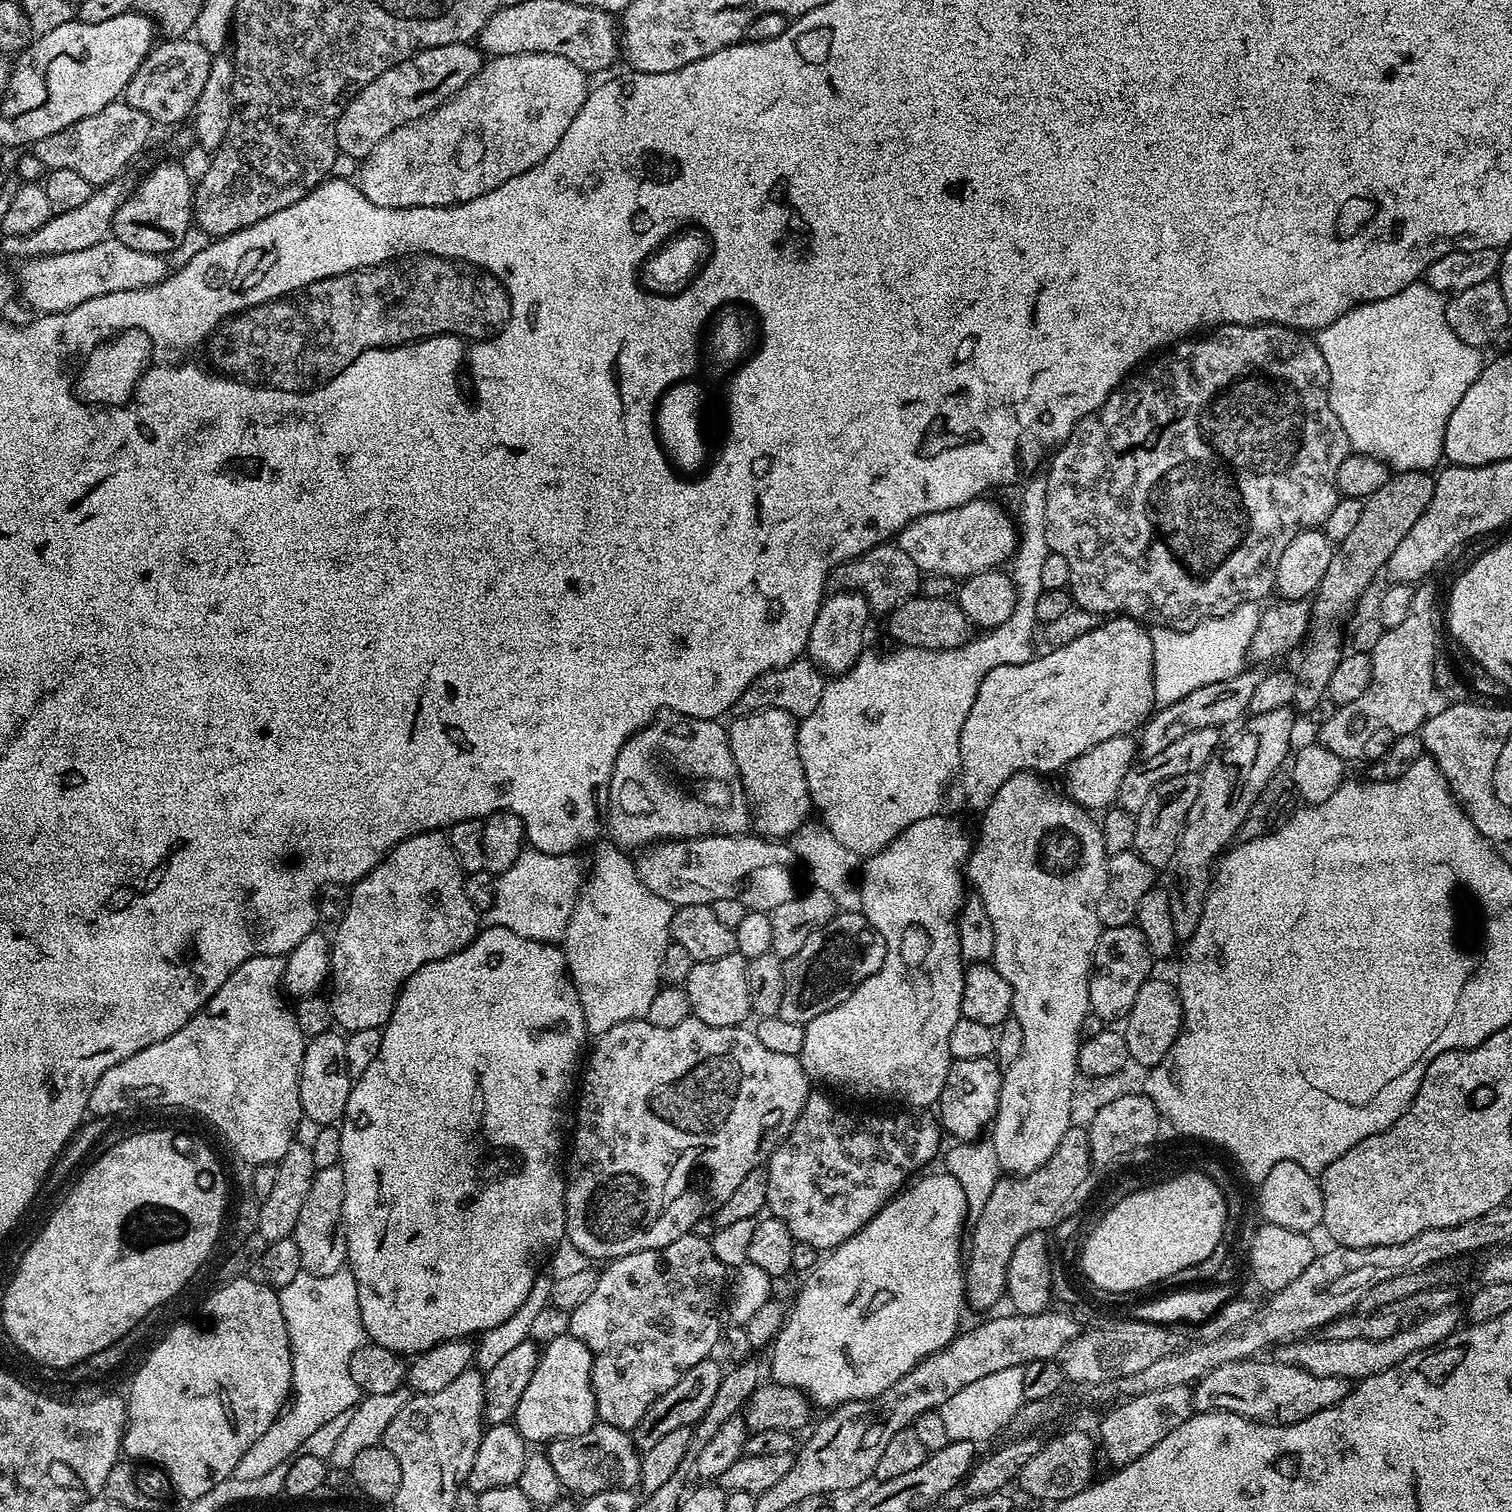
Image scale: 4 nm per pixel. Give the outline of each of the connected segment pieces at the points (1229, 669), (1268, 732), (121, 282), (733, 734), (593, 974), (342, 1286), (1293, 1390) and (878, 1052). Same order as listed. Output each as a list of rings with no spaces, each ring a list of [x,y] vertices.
[[[1243,604],[1230,614],[1202,621],[1185,632],[1169,628],[1148,628],[1154,666],[1154,698],[1157,705],[1172,704],[1190,690],[1210,682],[1222,682],[1245,671],[1249,648],[1258,628],[1261,609],[1256,604]]]
[[[1291,707],[1270,710],[1257,716],[1249,715],[1235,729],[1237,732],[1232,736],[1232,744],[1225,743],[1199,773],[1200,793],[1194,806],[1190,806],[1190,814],[1186,814],[1184,829],[1170,865],[1172,884],[1168,897],[1177,941],[1186,942],[1193,936],[1194,930],[1198,930],[1198,922],[1204,917],[1204,903],[1212,886],[1213,865],[1237,839],[1250,806],[1254,806],[1258,794],[1266,790],[1266,782],[1270,782],[1275,772],[1281,771],[1283,764],[1280,763],[1289,759],[1292,716]]]
[[[109,238],[98,242],[98,246],[89,246],[86,250],[70,250],[66,254],[50,254],[35,256],[32,260],[19,261],[20,269],[14,272],[18,281],[18,292],[33,308],[33,313],[47,314],[50,312],[65,312],[74,310],[74,306],[82,306],[82,302],[90,302],[90,298],[98,298],[102,294],[118,294],[122,290],[138,290],[154,286],[159,280],[169,275],[167,259],[158,254],[150,254],[146,250],[134,250],[126,246],[126,242],[118,242]]]
[[[767,708],[761,712],[752,712],[749,716],[737,716],[727,725],[726,731],[734,762],[738,766],[744,794],[750,805],[750,816],[754,828],[765,838],[788,838],[798,831],[809,819],[808,812],[813,811],[812,799],[806,786],[806,774],[802,770],[802,758],[798,758],[797,717],[786,710]]]
[[[604,838],[599,841],[591,849],[592,852],[592,872],[587,873],[583,886],[580,887],[580,893],[576,899],[576,905],[572,911],[570,922],[566,926],[562,937],[562,951],[564,960],[568,963],[568,974],[572,978],[572,985],[576,987],[578,998],[582,1002],[582,1010],[584,1011],[584,1027],[593,1037],[606,1034],[606,1030],[610,1030],[613,1026],[618,1026],[618,1022],[630,1022],[631,1020],[643,1020],[647,1017],[650,1010],[650,1001],[654,999],[654,994],[658,994],[658,990],[662,987],[660,979],[660,971],[662,970],[662,954],[666,954],[670,943],[670,922],[674,906],[670,902],[666,902],[666,898],[662,898],[658,894],[654,894],[640,880],[640,874],[637,865],[634,863],[627,851],[619,848],[612,843],[611,839]]]
[[[345,1266],[325,1276],[302,1270],[298,1278],[290,1281],[290,1286],[279,1289],[278,1295],[292,1355],[290,1407],[238,1458],[234,1473],[237,1480],[262,1478],[262,1474],[270,1474],[270,1470],[283,1469],[319,1428],[336,1419],[339,1421],[362,1399],[360,1388],[354,1386],[354,1378],[350,1378],[350,1358],[354,1358],[354,1350],[366,1342],[352,1269]]]
[[[1249,1358],[1238,1362],[1226,1362],[1226,1366],[1218,1366],[1210,1370],[1192,1388],[1192,1402],[1196,1412],[1233,1412],[1239,1416],[1251,1416],[1253,1420],[1265,1422],[1275,1421],[1277,1424],[1297,1424],[1299,1420],[1310,1418],[1314,1413],[1334,1406],[1350,1391],[1349,1381],[1341,1376],[1322,1377],[1310,1374],[1298,1366],[1278,1364],[1275,1359]]]
[[[937,814],[930,818],[922,818],[922,822],[914,822],[914,826],[906,826],[906,830],[902,830],[902,834],[898,834],[898,838],[894,838],[881,852],[877,852],[874,858],[863,863],[863,883],[860,884],[862,915],[874,926],[874,930],[878,930],[878,934],[882,934],[888,953],[877,972],[870,974],[870,978],[862,981],[850,994],[850,998],[846,998],[846,1002],[834,1006],[834,1010],[828,1010],[826,1014],[818,1014],[818,1018],[814,1018],[810,1023],[804,1025],[804,1037],[799,1058],[809,1081],[821,1080],[824,1084],[841,1084],[844,1088],[850,1087],[851,1084],[860,1084],[862,1095],[881,1096],[884,1100],[901,1100],[904,1106],[912,1110],[928,1110],[931,1109],[928,1108],[931,1104],[933,1107],[939,1101],[942,1084],[946,1082],[946,1074],[953,1061],[950,1054],[950,1034],[954,1031],[954,1022],[958,1022],[962,1018],[960,1007],[962,1006],[965,965],[961,963],[960,959],[956,922],[966,899],[964,884],[966,888],[966,865],[969,855],[970,836],[968,840],[963,826],[956,820],[947,820],[944,814]]]

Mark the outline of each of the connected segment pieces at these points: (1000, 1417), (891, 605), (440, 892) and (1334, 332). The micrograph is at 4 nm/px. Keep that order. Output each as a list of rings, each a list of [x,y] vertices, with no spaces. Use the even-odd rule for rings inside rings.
[[[1023,1368],[998,1370],[998,1374],[986,1374],[986,1378],[978,1378],[978,1382],[970,1382],[970,1386],[958,1390],[954,1398],[938,1409],[942,1423],[946,1425],[948,1439],[983,1442],[998,1435],[1003,1428],[1007,1429],[1014,1414],[1018,1414],[1025,1402],[1022,1394],[1023,1373]]]
[[[889,542],[886,544],[879,544],[870,549],[869,552],[863,552],[855,560],[845,560],[844,563],[832,569],[828,575],[829,593],[834,592],[859,592],[868,599],[869,609],[876,608],[881,614],[887,614],[901,604],[903,600],[908,600],[912,596],[917,595],[922,588],[922,573],[918,566],[914,566],[913,560],[902,551],[899,543]]]
[[[437,830],[434,832],[419,832],[416,836],[406,838],[384,857],[384,861],[381,864],[374,866],[374,870],[370,870],[370,874],[366,874],[361,880],[351,885],[348,893],[348,905],[344,908],[344,916],[335,925],[336,937],[333,935],[330,940],[332,945],[332,975],[330,977],[332,1018],[337,1025],[341,1024],[339,1027],[345,1033],[370,1030],[371,1028],[383,1029],[394,1010],[396,999],[400,997],[400,991],[403,990],[404,983],[414,973],[422,970],[422,966],[426,966],[430,962],[441,960],[455,952],[461,952],[476,937],[478,913],[474,906],[470,906],[470,898],[466,898],[466,890],[464,889],[465,875],[465,872],[458,866],[458,858],[454,858],[454,850],[450,850],[450,842],[447,835],[443,831]]]
[[[1426,282],[1398,290],[1390,298],[1359,304],[1342,318],[1321,328],[1314,339],[1326,358],[1330,406],[1346,430],[1349,449],[1361,456],[1381,460],[1396,472],[1426,472],[1435,469],[1444,456],[1446,422],[1466,390],[1474,386],[1486,363],[1481,349],[1470,346],[1450,330],[1446,322],[1446,300]]]

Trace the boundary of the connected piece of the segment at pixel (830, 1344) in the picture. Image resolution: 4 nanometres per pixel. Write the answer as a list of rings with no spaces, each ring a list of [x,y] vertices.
[[[940,1170],[933,1176],[921,1175],[913,1179],[903,1190],[896,1193],[887,1204],[881,1208],[879,1214],[870,1218],[862,1230],[858,1230],[846,1242],[842,1242],[837,1248],[831,1249],[821,1259],[820,1263],[807,1273],[804,1285],[796,1296],[796,1305],[791,1305],[788,1318],[784,1321],[782,1330],[776,1335],[770,1345],[772,1352],[772,1376],[771,1379],[785,1388],[797,1388],[800,1392],[807,1394],[813,1405],[824,1407],[824,1410],[831,1410],[851,1400],[869,1400],[882,1394],[882,1390],[890,1390],[898,1378],[902,1378],[918,1362],[925,1360],[930,1354],[942,1350],[961,1331],[960,1311],[965,1311],[966,1297],[964,1294],[964,1272],[962,1271],[962,1250],[960,1254],[960,1239],[965,1239],[964,1219],[970,1216],[966,1194],[958,1178],[951,1176],[947,1170]]]

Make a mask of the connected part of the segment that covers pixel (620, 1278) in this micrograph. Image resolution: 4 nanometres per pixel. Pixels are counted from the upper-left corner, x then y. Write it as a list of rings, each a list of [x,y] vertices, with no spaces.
[[[689,1234],[678,1238],[674,1242],[670,1242],[670,1246],[617,1256],[605,1267],[608,1268],[605,1272],[601,1271],[597,1275],[594,1290],[586,1297],[586,1302],[582,1302],[582,1306],[572,1309],[567,1317],[567,1320],[569,1319],[567,1331],[574,1338],[578,1338],[578,1342],[586,1345],[592,1355],[592,1389],[596,1399],[596,1414],[605,1424],[625,1430],[631,1430],[634,1426],[638,1426],[642,1414],[646,1414],[648,1407],[662,1394],[666,1394],[666,1390],[670,1390],[670,1386],[674,1386],[674,1382],[678,1382],[678,1378],[682,1378],[682,1374],[686,1374],[686,1370],[690,1370],[690,1366],[698,1366],[698,1362],[709,1359],[714,1342],[717,1342],[722,1336],[720,1312],[722,1316],[722,1305],[726,1300],[726,1280],[724,1284],[726,1269],[722,1262],[718,1262],[718,1258],[714,1258],[711,1239],[707,1235],[696,1235]]]

